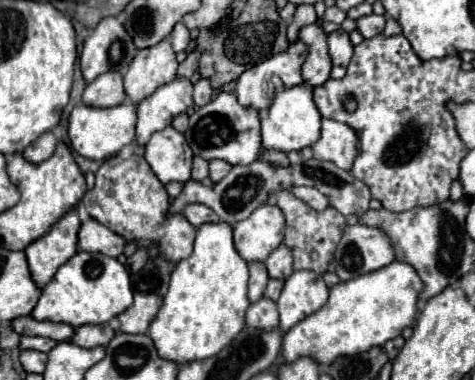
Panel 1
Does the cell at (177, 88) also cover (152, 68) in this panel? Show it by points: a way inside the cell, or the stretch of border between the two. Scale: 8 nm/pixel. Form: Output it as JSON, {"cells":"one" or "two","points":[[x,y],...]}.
{"cells":"two","points":[[137,104],[149,98],[150,95],[154,94],[154,91],[157,91],[158,87],[161,87],[164,83],[169,83],[177,76]]}

